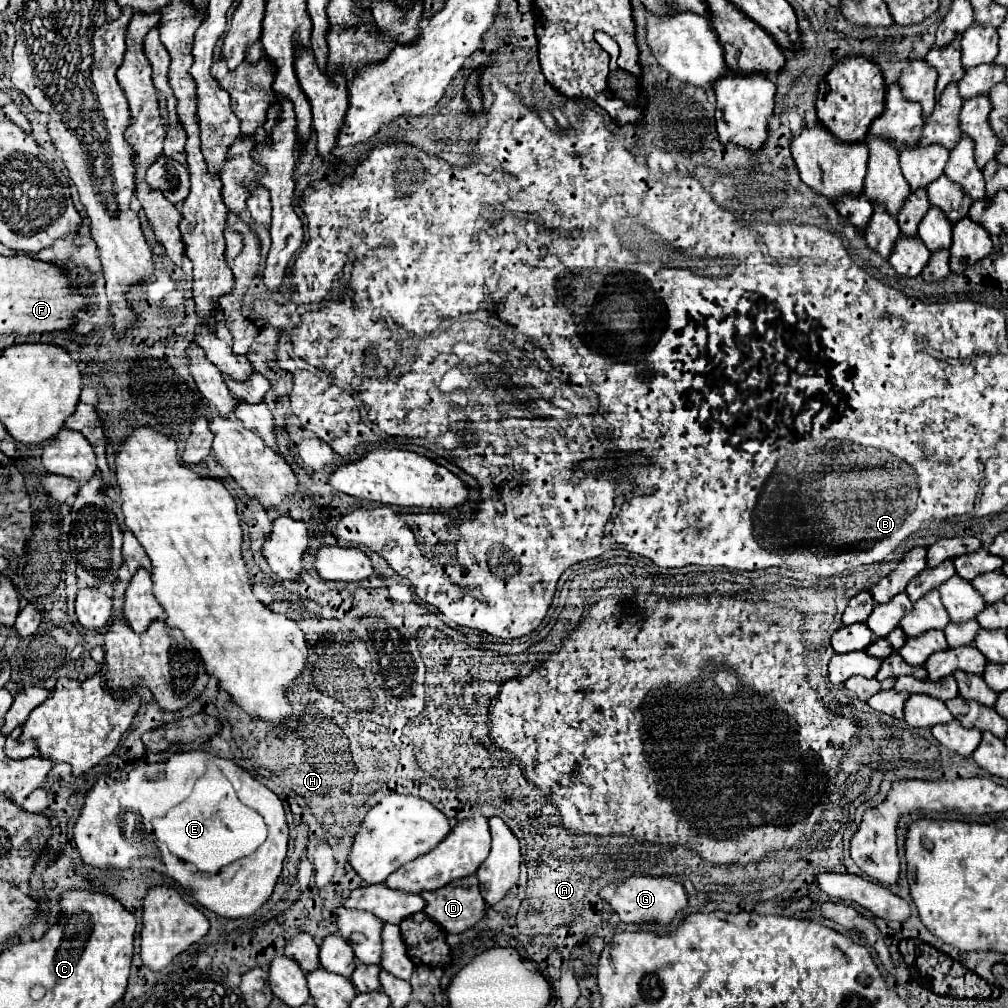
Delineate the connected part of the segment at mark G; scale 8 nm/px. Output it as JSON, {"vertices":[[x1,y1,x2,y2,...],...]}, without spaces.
{"vertices":[[629,876,625,882,613,882,601,888,599,896,617,912,621,922,639,924,643,920,655,920,657,924,669,924,679,910,687,906,685,888,667,876]]}

